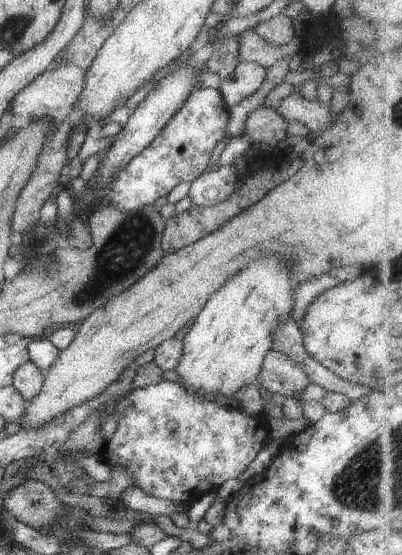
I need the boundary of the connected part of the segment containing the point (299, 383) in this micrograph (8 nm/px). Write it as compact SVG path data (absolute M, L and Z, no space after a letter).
M271 348L262 359L258 380L261 386L271 394L277 392L284 397L292 397L310 383L304 370L282 352Z

